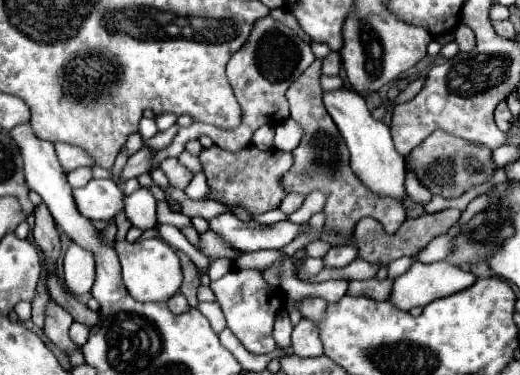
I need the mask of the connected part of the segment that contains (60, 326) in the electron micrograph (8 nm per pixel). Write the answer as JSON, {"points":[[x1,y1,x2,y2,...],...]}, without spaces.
{"points":[[49,300,45,306,45,334,47,338,59,346,65,354,71,354,77,346,71,342,69,338,69,326,73,324,73,318,69,312,65,312,63,306,59,306,57,302]]}

